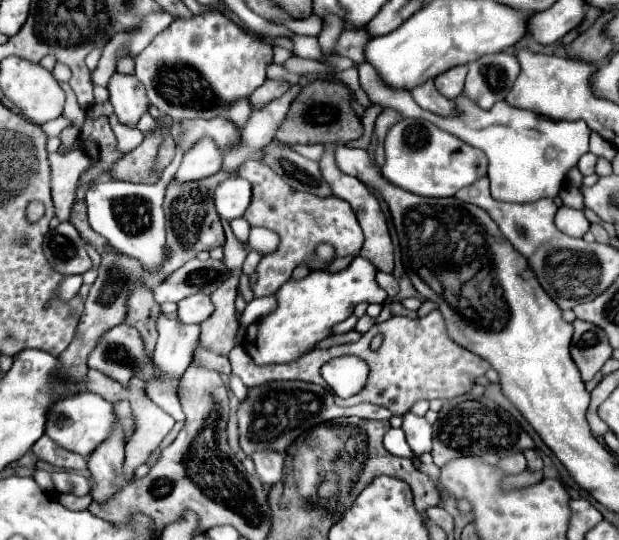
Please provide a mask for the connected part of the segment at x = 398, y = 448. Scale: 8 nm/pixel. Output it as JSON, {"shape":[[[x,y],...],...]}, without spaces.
{"shape":[[[391,428],[385,434],[385,448],[387,448],[387,452],[391,452],[395,456],[411,458],[411,452],[409,452],[409,446],[405,442],[405,434],[403,434],[401,428]]]}

